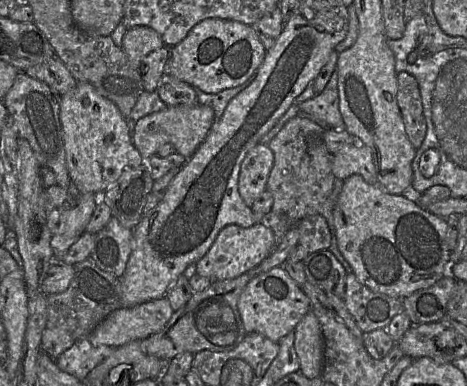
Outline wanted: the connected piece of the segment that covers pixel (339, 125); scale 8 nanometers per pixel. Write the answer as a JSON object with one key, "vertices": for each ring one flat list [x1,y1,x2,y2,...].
{"vertices":[[338,69,333,71,325,89,298,105,298,113,318,118,323,128,343,129,344,121,339,109]]}

